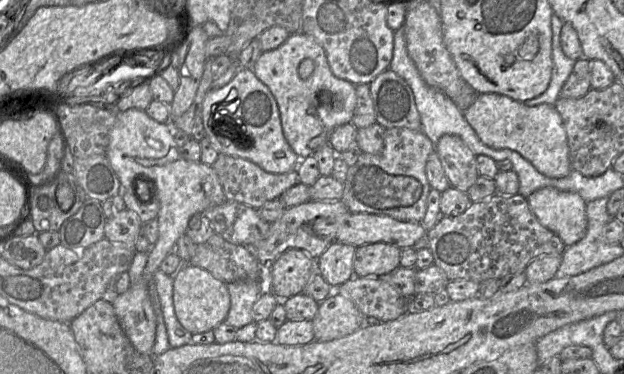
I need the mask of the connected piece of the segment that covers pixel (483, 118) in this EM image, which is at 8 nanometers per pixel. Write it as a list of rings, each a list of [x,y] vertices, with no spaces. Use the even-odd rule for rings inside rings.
[[[485,93],[478,94],[463,114],[478,138],[488,147],[516,151],[550,178],[564,178],[572,171],[566,130],[554,105],[529,107],[505,95]]]

